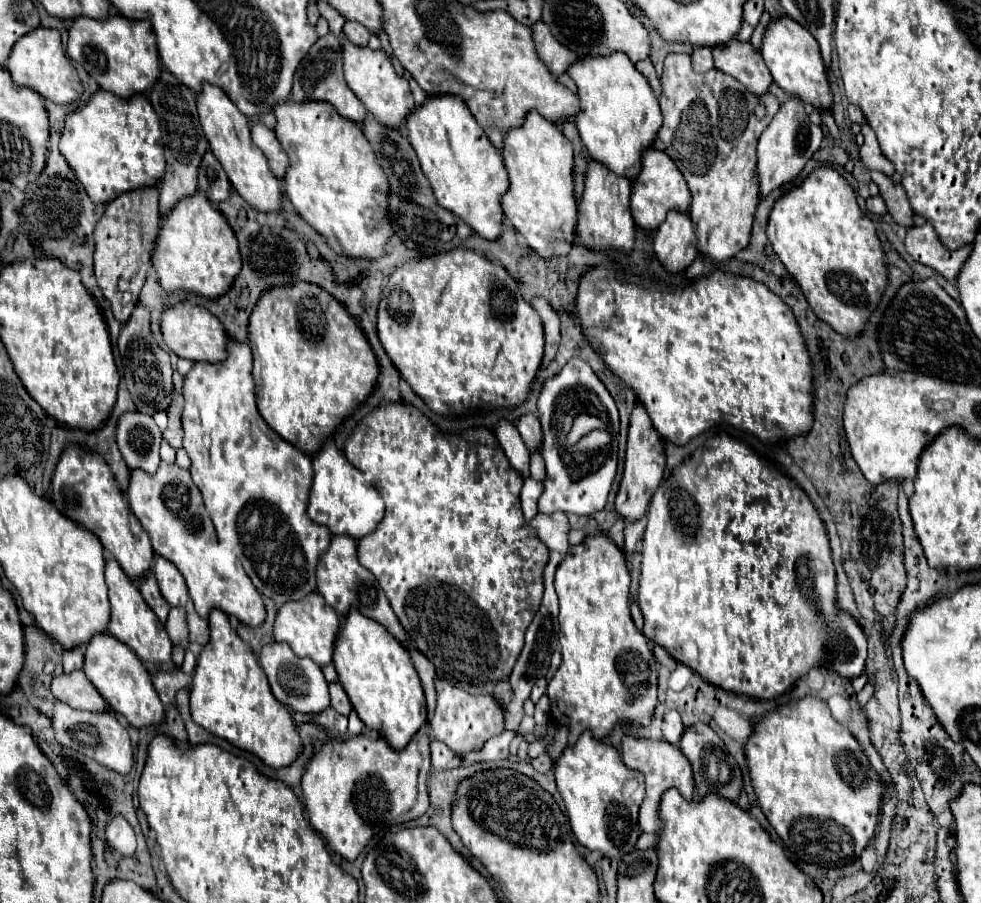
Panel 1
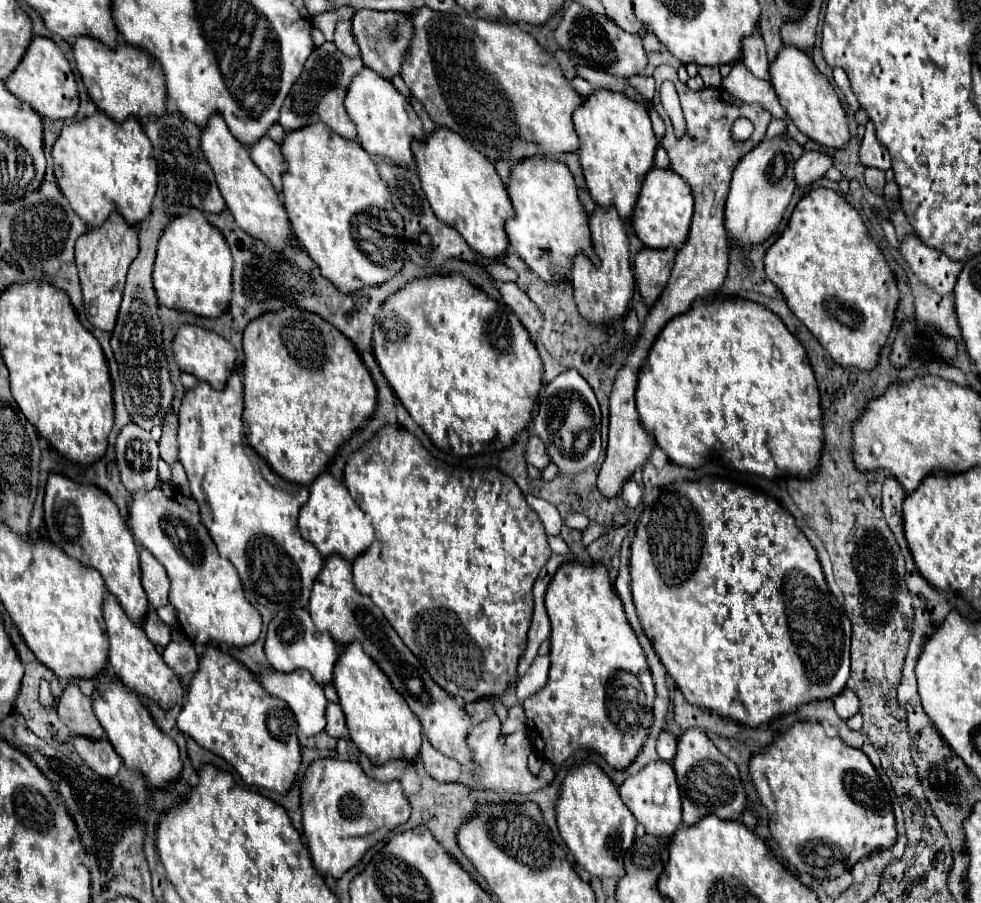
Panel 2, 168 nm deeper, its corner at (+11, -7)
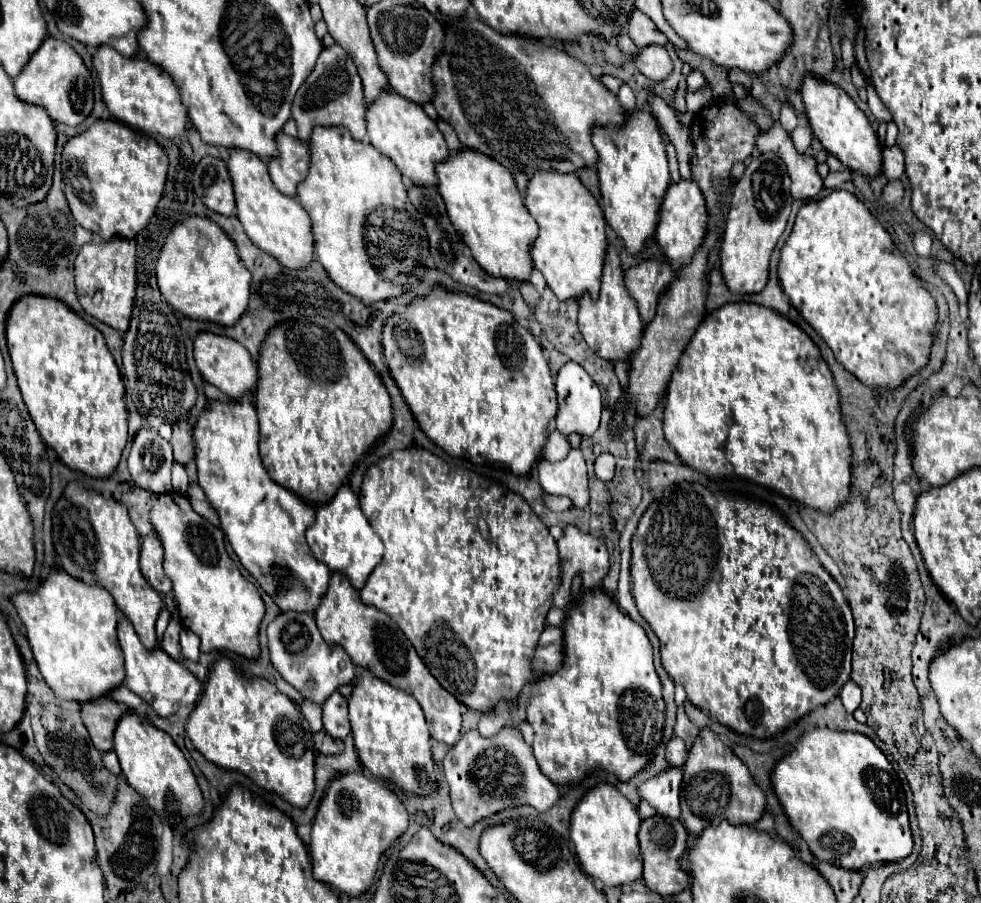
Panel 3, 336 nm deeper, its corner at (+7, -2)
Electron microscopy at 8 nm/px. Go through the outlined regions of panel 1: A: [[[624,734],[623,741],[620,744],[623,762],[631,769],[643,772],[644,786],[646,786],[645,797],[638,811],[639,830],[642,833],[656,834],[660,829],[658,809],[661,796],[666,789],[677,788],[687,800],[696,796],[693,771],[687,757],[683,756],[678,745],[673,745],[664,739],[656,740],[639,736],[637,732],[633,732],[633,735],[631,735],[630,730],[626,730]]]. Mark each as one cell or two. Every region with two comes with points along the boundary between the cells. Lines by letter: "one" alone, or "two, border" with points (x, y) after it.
A: one

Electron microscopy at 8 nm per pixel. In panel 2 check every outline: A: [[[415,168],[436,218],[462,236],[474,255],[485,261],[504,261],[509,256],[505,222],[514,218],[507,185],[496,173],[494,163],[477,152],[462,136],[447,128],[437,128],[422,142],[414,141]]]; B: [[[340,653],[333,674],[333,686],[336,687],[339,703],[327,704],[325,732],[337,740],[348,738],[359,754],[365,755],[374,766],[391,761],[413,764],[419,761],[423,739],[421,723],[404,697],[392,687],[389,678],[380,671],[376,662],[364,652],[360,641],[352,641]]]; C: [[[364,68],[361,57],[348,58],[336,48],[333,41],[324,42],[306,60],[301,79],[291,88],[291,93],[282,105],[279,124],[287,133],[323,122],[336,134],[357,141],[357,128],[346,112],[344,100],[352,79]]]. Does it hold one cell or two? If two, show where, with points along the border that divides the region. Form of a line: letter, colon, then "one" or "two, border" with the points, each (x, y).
A: one
B: two, border (339, 702), (344, 715), (348, 737)
C: one

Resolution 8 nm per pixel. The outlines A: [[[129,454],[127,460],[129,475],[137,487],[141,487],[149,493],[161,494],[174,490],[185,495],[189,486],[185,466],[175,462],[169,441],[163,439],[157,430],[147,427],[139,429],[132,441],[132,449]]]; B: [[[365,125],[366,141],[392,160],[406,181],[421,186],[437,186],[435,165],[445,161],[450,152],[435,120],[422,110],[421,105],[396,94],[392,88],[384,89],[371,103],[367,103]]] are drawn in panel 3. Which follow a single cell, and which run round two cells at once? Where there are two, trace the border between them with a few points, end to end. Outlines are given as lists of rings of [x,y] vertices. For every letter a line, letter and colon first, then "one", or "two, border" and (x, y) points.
A: two, border (174, 462), (170, 466), (170, 483), (173, 489)
B: one

